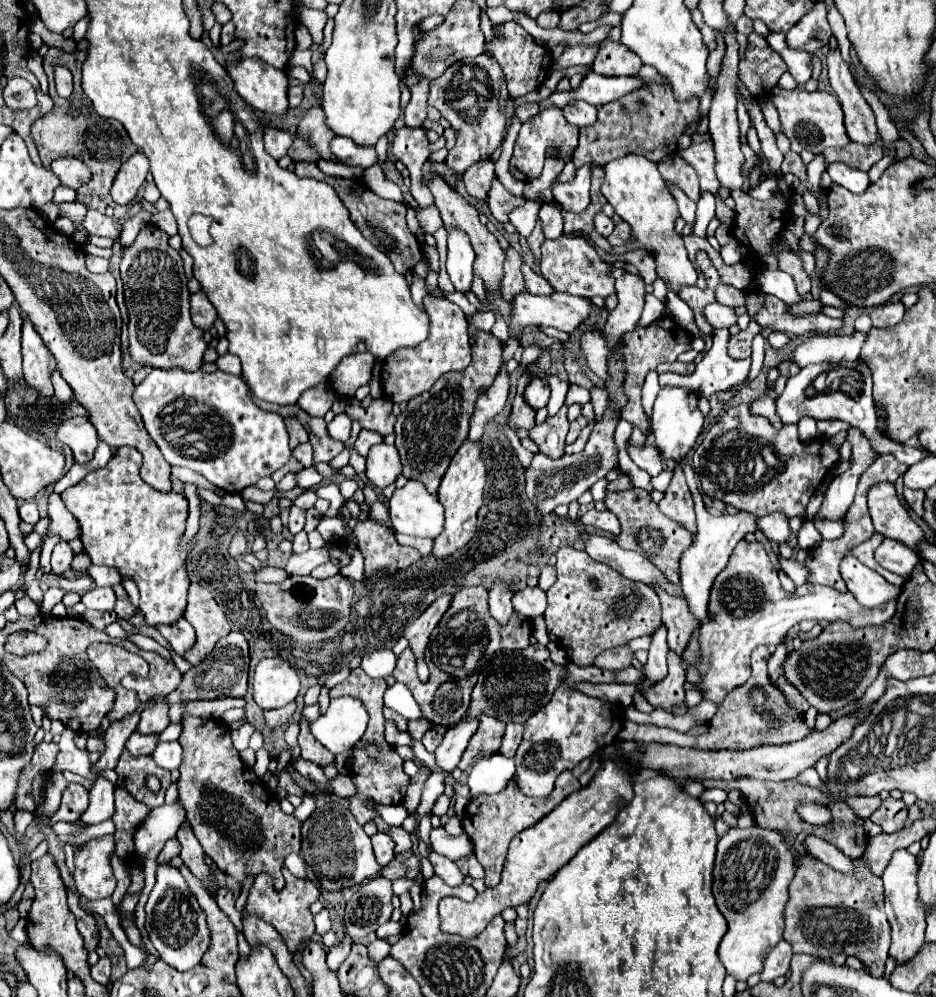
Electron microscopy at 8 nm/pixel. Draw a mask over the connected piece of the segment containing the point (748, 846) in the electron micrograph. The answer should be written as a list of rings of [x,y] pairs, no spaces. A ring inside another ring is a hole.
[[[730,828],[724,836],[718,840],[718,852],[716,852],[716,866],[714,866],[714,898],[728,920],[728,932],[720,942],[718,956],[730,976],[736,980],[748,980],[752,974],[760,972],[764,968],[764,958],[768,952],[782,940],[784,932],[784,908],[788,902],[788,884],[796,874],[794,864],[794,852],[790,852],[790,846],[784,842],[784,836],[780,832],[768,830],[768,828]]]

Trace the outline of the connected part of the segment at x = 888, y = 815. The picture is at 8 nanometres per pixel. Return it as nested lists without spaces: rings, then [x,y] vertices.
[[[886,798],[882,806],[870,816],[870,820],[878,824],[884,832],[896,832],[908,824],[908,808],[902,800]]]

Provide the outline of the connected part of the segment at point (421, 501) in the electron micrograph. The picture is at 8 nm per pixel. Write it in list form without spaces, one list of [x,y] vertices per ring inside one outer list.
[[[408,480],[402,488],[394,490],[388,500],[388,510],[394,532],[424,538],[436,538],[442,532],[444,508],[416,480]]]

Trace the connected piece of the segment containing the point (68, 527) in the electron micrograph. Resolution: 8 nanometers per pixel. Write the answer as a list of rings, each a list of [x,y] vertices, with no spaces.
[[[50,494],[50,500],[48,500],[48,516],[52,518],[52,524],[50,524],[48,532],[44,534],[44,538],[50,536],[50,534],[54,534],[54,532],[58,532],[62,536],[62,540],[66,540],[66,542],[70,542],[72,538],[78,538],[78,522],[64,508],[62,498],[58,494]]]

